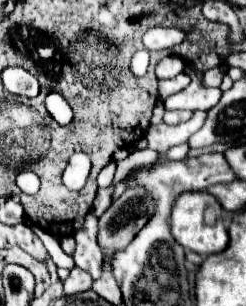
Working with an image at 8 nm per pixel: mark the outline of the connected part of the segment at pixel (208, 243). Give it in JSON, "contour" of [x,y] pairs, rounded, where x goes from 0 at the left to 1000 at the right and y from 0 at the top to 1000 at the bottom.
{"contour":[[[821,624],[821,631],[740,631],[699,676],[691,696],[691,748],[707,781],[748,807],[772,814],[821,840],[902,827],[927,807],[927,755],[902,722],[902,676],[870,650],[870,637]]]}

